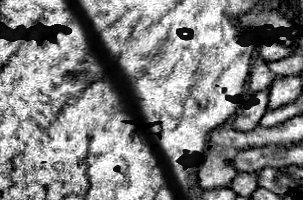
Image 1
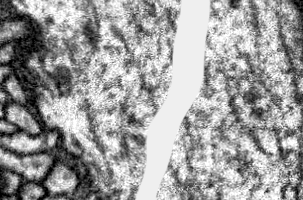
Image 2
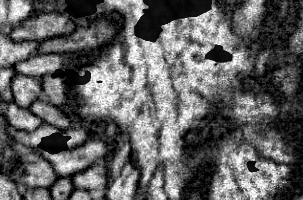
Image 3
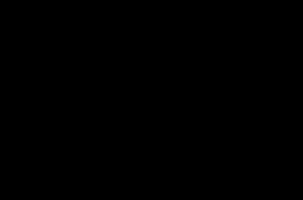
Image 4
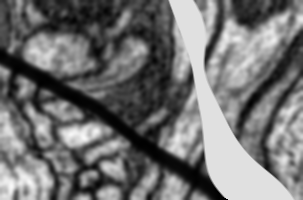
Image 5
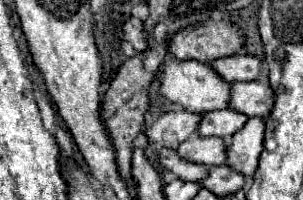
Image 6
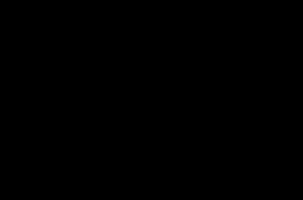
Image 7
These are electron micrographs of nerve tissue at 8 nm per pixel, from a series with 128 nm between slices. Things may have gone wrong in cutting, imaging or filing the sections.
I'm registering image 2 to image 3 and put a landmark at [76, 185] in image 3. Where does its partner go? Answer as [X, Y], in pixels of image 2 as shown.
[60, 194]

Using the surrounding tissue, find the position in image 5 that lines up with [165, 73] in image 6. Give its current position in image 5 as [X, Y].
[121, 94]

